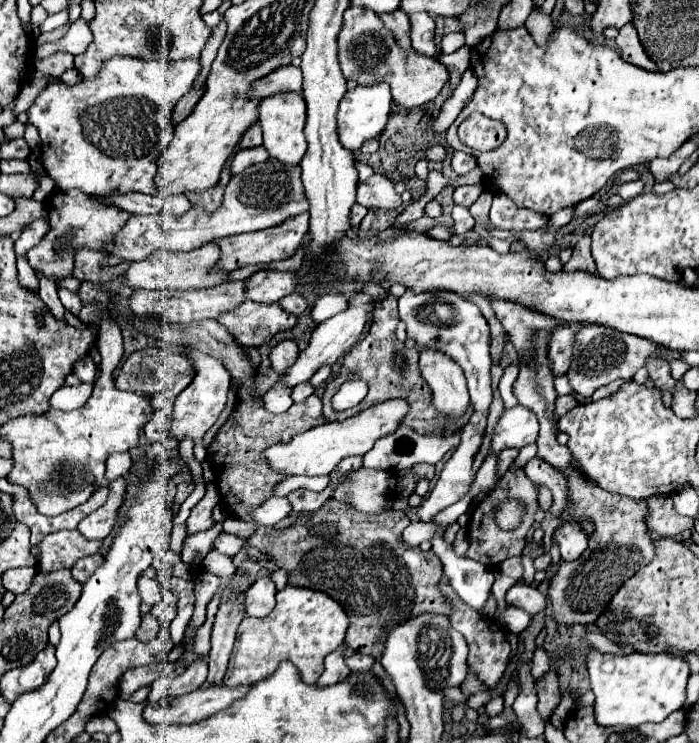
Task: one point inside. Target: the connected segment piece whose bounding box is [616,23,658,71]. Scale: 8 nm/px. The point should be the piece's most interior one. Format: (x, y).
(630, 49)

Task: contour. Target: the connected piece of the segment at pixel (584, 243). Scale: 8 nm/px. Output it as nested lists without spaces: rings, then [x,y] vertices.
[[[582,237],[574,249],[572,249],[572,259],[564,265],[564,271],[584,271],[590,275],[598,275],[596,263],[590,255],[590,237]]]

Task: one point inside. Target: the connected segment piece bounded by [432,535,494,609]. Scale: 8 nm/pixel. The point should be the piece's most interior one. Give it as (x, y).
(472, 581)

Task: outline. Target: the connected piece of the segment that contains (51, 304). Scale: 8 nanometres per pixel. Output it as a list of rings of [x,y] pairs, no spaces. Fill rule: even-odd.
[[[38,275],[38,281],[40,281],[40,297],[42,297],[42,301],[46,303],[48,311],[54,313],[54,317],[56,317],[58,321],[64,321],[64,323],[66,323],[64,313],[58,311],[58,301],[60,301],[60,299],[58,299],[58,289],[56,289],[56,285],[54,285],[52,281],[46,281],[42,275]]]

